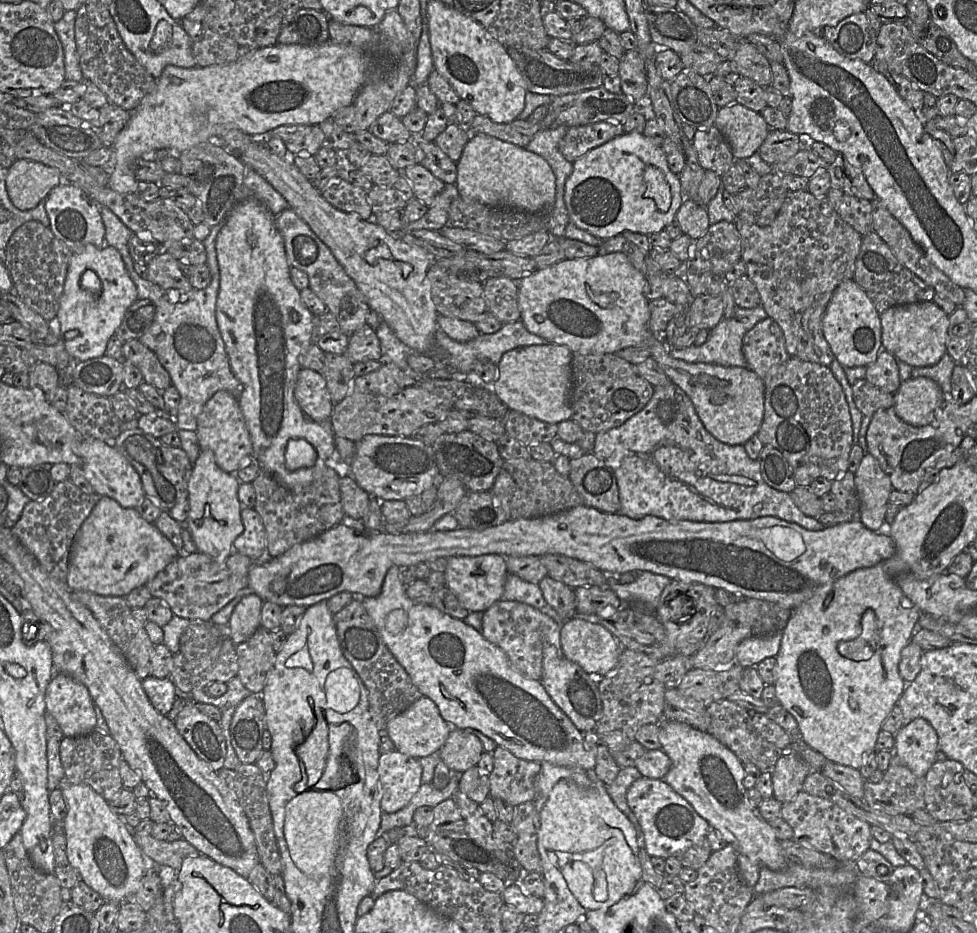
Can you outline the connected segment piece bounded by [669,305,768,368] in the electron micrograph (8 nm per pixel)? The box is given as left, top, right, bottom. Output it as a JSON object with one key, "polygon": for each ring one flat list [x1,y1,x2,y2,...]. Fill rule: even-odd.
{"polygon":[[736,305,734,314,731,318,722,320,711,330,707,340,700,346,670,350,672,358,688,363,714,363,722,366,735,366,748,368,747,361,743,355,742,345,745,334,751,330,758,322,768,317,762,305,755,308,741,308]]}

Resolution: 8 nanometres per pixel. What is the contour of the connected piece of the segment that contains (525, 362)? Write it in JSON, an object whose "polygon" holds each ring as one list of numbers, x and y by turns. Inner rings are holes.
{"polygon":[[552,343,509,350,497,364,498,376,491,384,492,390,510,410,553,424,569,420,572,417,573,357,567,346]]}

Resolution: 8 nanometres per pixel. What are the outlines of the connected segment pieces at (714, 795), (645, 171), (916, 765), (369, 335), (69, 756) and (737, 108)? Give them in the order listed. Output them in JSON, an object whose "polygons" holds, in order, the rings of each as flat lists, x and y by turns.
{"polygons":[[[661,720,658,725,661,749,672,762,663,780,689,802,738,854,773,871,785,869,788,859,772,827,748,798,743,785,744,764,737,756,709,733,686,723]],[[624,133,590,150,572,164,573,170,566,180,564,192,569,220,603,241,625,231,644,235,660,232,675,221,684,201,679,176,669,169,664,151,643,133]],[[914,719,894,734,894,740,891,754,896,754,916,776,924,777,938,752,938,735,933,726,925,719]],[[366,324,350,334,345,354,353,364,369,360,381,360,381,343,375,329]],[[94,730,87,735,63,737,60,740,60,758,66,782,87,785,107,802,111,801,123,788,120,777,122,754,110,735]],[[739,103,720,107,714,125,727,140,736,160,758,152,771,129,761,113]]]}

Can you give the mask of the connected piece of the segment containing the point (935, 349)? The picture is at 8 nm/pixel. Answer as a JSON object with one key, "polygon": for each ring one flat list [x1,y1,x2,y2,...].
{"polygon":[[933,301,894,306,880,314,883,349,912,367,937,363,946,353,949,315]]}

